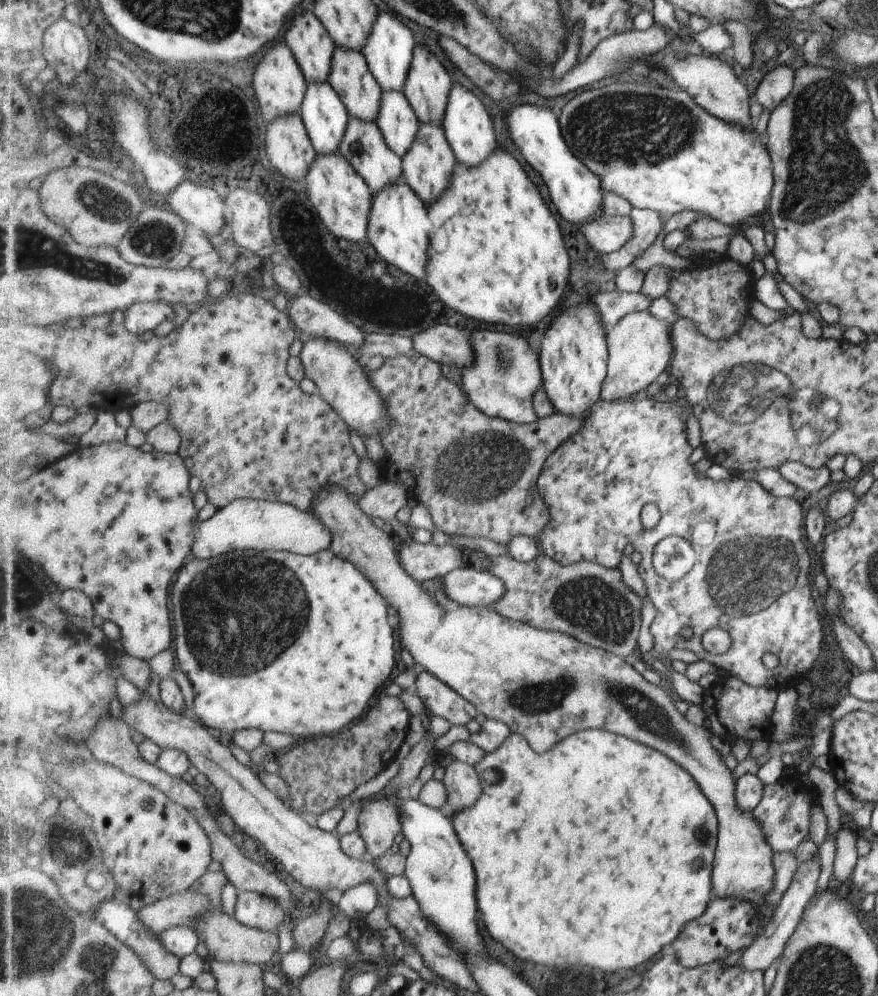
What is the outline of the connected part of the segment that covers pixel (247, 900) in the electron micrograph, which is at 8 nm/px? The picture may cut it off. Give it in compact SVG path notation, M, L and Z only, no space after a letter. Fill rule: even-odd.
M238 891L237 906L234 916L241 924L269 932L276 932L275 930L279 928L281 922L290 920L290 916L277 902L253 891Z

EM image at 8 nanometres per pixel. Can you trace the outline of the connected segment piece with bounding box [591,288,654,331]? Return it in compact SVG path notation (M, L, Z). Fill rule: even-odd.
M618 288L612 291L603 291L593 299L602 312L606 330L612 329L624 316L649 310L654 301L642 290L638 293L623 292Z

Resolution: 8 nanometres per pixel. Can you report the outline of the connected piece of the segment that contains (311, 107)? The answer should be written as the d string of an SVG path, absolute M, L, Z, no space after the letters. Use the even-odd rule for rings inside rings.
M329 81L308 83L299 113L318 153L328 155L340 150L351 115Z

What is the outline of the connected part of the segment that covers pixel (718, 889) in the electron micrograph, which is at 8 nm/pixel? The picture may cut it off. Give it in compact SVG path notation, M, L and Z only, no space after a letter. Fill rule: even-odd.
M329 485L328 490L319 493L312 504L312 510L309 511L319 517L323 521L323 524L331 531L332 545L330 548L333 549L333 552L338 554L341 558L349 559L355 566L358 566L364 574L367 574L368 578L371 579L376 586L376 589L385 595L385 600L397 610L399 627L402 630L402 647L408 650L415 662L422 666L424 670L432 672L439 680L442 680L445 684L453 688L453 690L459 692L461 696L469 700L469 702L472 702L478 712L482 713L487 719L495 719L496 721L504 722L511 729L512 733L524 736L533 747L533 750L536 750L539 754L548 753L551 749L555 748L555 746L559 745L561 741L564 741L565 738L581 732L581 730L587 730L587 728L605 728L605 730L613 730L613 732L617 732L617 734L625 734L627 738L637 738L639 742L645 742L645 744L649 744L649 746L661 750L663 754L669 754L669 758L673 758L673 762L681 762L681 766L683 766L686 771L689 770L689 774L691 774L693 778L697 778L697 782L701 782L701 790L705 790L705 794L709 794L709 802L713 802L713 806L717 806L717 818L721 818L721 838L717 838L716 858L713 861L713 896L717 899L731 897L738 901L748 902L756 909L756 914L763 924L761 929L765 927L765 924L772 918L775 910L773 905L768 905L764 901L766 894L773 888L774 883L775 871L773 866L771 866L772 847L769 842L767 842L760 822L751 812L740 811L738 809L735 794L736 782L733 780L733 774L725 768L725 764L723 764L719 752L715 752L713 746L709 744L709 736L711 736L712 733L703 730L701 726L689 724L689 722L679 714L679 711L675 710L676 706L673 706L669 694L667 694L661 686L647 682L647 680L625 660L625 657L621 655L609 652L605 649L599 649L580 640L575 640L572 636L562 632L538 629L525 622L505 618L504 615L498 613L493 607L464 607L457 603L451 603L445 609L440 607L434 599L431 590L429 590L429 585L417 582L410 574L407 574L406 569L402 567L400 563L399 546L395 546L395 540L393 540L389 534L385 534L382 529L379 530L375 524L371 524L371 518L365 514L360 504L355 502L350 492L341 485Z

